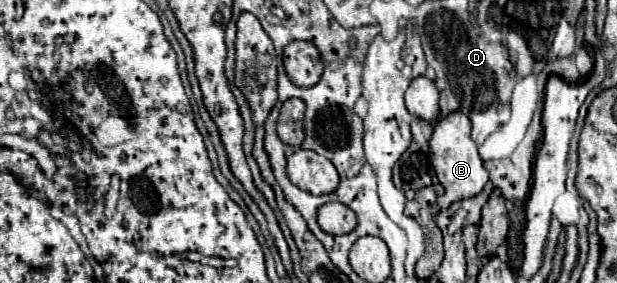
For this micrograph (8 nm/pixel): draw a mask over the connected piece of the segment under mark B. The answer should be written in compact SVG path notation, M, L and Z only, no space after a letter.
M452 112L434 126L434 134L430 138L430 152L432 152L432 166L436 170L436 176L444 186L444 194L442 198L438 198L440 210L448 210L452 202L478 196L488 182L488 172L484 168L476 144L470 138L470 128L472 122L462 112Z

